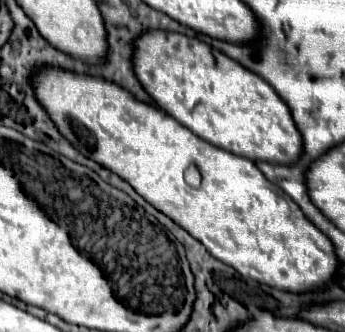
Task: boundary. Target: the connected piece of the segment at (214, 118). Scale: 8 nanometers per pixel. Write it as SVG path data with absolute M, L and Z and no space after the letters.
M172 31L144 33L136 41L134 71L162 111L220 149L276 165L294 165L304 153L302 135L278 93L262 77L196 37Z

